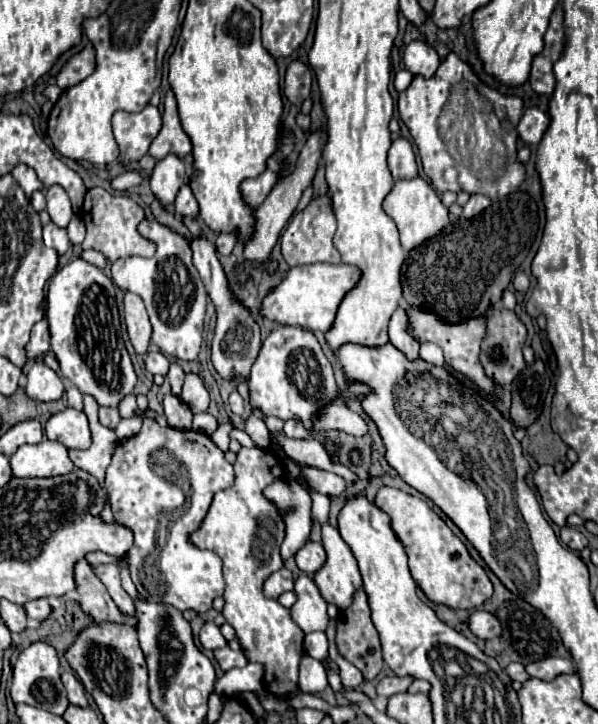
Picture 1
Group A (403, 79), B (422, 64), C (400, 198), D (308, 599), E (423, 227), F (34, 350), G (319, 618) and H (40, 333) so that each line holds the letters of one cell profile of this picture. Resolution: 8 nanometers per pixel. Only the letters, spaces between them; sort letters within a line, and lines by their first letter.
A
B
C E
D G
F H

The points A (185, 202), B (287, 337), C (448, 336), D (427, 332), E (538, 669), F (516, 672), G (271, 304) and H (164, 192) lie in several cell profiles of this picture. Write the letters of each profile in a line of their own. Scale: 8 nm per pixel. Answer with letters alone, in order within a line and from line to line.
A
B
C D
E
F
G
H

